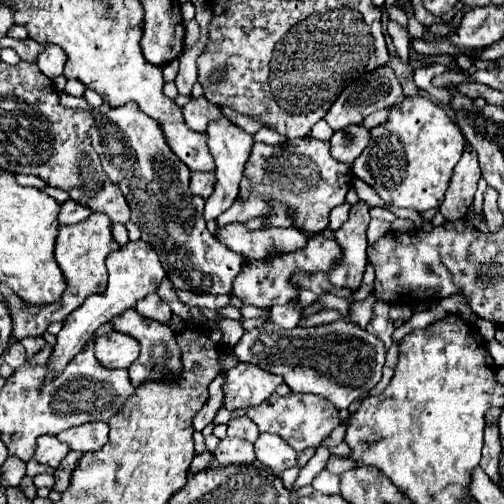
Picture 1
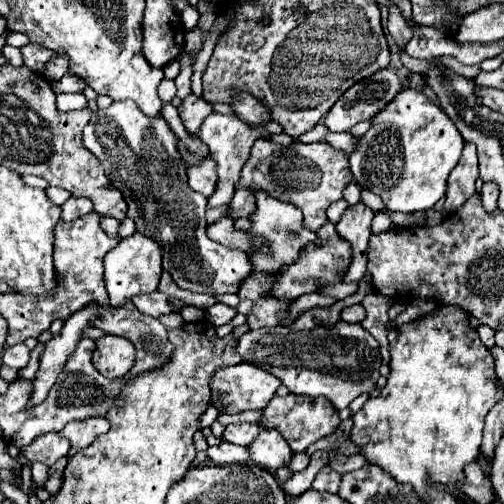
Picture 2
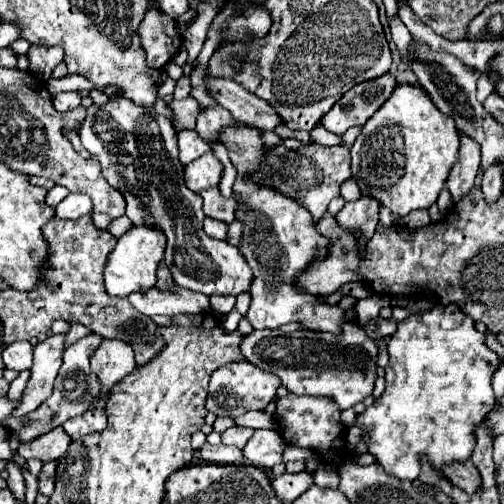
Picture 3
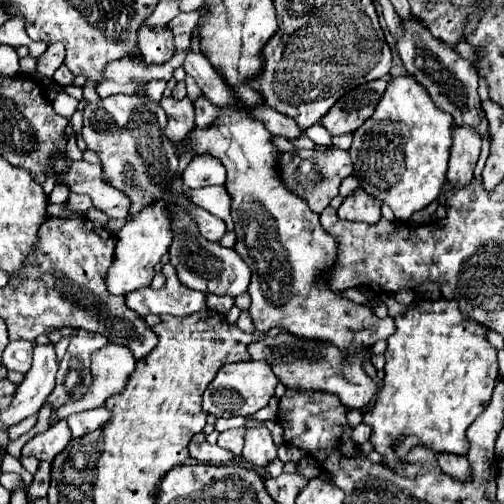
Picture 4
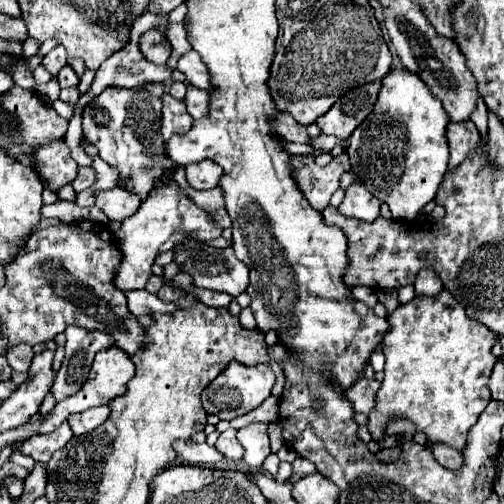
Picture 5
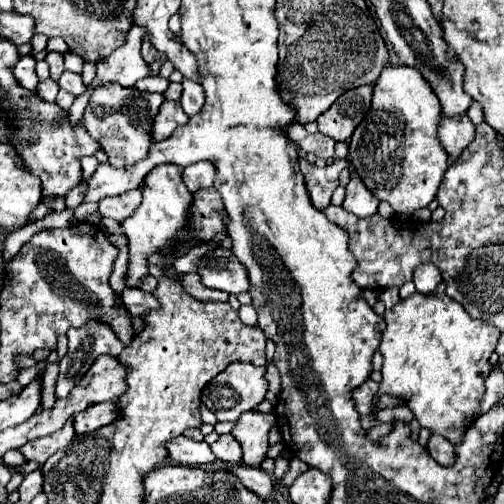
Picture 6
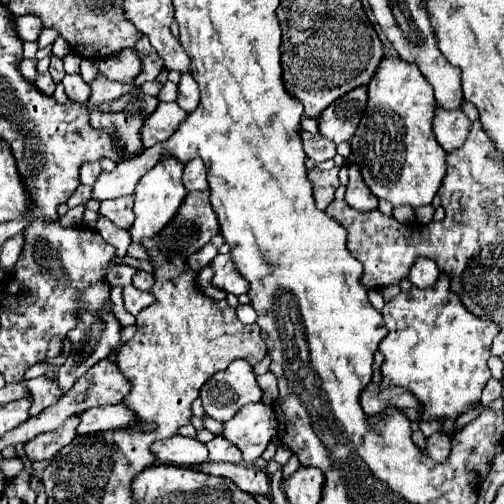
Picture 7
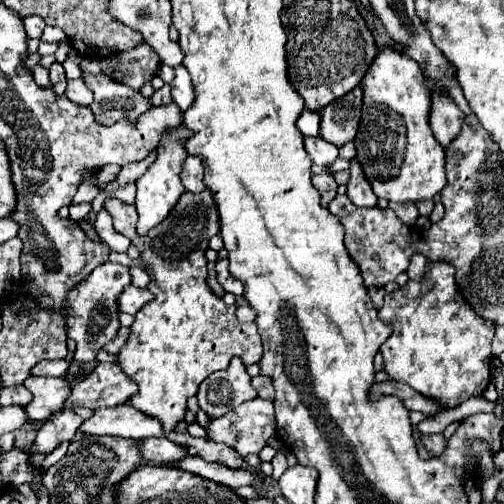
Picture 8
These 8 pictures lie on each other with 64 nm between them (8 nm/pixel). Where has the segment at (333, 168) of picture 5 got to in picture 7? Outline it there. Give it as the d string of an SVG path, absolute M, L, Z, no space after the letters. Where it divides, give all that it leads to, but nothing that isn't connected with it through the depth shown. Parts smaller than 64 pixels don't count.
M334 166L328 172L318 170L318 168L310 170L308 178L310 178L312 186L314 186L314 198L316 198L316 206L320 210L326 210L326 206L334 200L334 192L340 186L340 182L338 182L338 170L340 170L338 166Z

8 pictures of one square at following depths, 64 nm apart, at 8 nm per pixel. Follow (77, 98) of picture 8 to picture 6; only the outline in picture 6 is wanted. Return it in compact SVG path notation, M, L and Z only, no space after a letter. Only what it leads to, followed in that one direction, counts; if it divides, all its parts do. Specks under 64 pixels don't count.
M64 72L62 78L58 80L58 84L60 84L60 88L64 88L66 92L70 92L72 96L80 96L80 94L86 92L86 86L84 86L80 74L74 74L74 72Z

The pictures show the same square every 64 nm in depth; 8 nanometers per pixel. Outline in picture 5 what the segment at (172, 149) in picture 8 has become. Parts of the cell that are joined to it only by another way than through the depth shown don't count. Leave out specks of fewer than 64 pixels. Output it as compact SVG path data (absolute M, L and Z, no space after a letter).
M174 170L164 172L160 180L154 184L156 188L150 190L148 198L142 202L138 212L126 220L122 220L120 230L116 232L116 242L122 250L122 266L116 274L116 288L120 290L136 290L144 288L148 276L152 276L154 258L160 252L174 250L178 242L186 240L214 240L222 236L222 228L218 228L212 220L208 220L206 212L198 208L190 196L176 184Z

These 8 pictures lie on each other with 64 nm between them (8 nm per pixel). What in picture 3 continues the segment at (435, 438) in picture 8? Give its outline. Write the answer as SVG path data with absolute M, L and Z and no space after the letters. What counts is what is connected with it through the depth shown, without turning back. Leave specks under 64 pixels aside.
M470 460L446 464L442 472L446 474L446 478L450 478L452 484L456 484L458 488L462 488L468 494L474 494L480 488L480 474Z

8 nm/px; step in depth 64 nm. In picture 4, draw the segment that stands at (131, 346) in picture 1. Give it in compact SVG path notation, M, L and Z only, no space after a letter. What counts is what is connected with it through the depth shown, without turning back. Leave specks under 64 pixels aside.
M112 342L106 344L104 348L100 348L98 352L94 352L94 354L92 354L92 386L90 386L90 390L88 390L78 402L66 402L64 406L60 406L60 408L56 410L56 414L54 414L56 420L64 420L64 418L68 418L70 414L98 408L98 406L102 406L110 396L120 394L120 392L124 390L128 378L130 378L132 372L134 372L134 364L136 364L136 360L134 360L132 352L128 352L128 348L120 348L118 344L112 344Z

